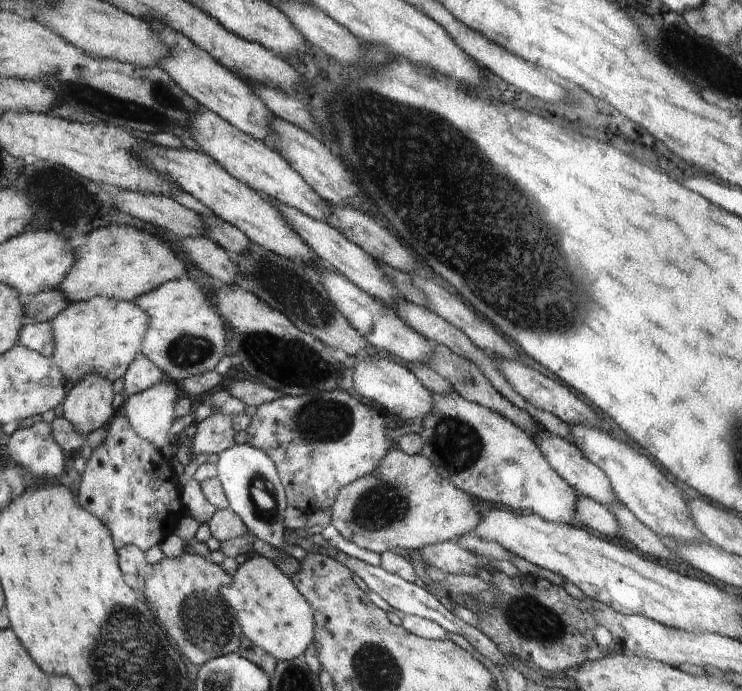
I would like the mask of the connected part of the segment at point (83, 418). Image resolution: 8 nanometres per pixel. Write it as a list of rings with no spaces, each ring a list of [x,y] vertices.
[[[92,373],[74,385],[67,396],[64,416],[88,436],[112,420],[112,383],[107,376]]]

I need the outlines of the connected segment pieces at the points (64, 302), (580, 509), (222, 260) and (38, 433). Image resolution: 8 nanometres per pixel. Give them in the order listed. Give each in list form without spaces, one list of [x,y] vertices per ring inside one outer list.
[[[60,289],[47,290],[27,299],[27,316],[29,321],[53,322],[67,308],[71,307],[71,300]]]
[[[577,494],[576,516],[577,520],[580,520],[584,526],[596,530],[598,534],[612,537],[621,536],[619,520],[610,508],[587,496]]]
[[[190,237],[184,239],[180,250],[197,268],[201,268],[222,284],[237,286],[239,280],[238,265],[231,261],[227,251],[208,237]]]
[[[39,419],[31,427],[20,428],[14,432],[10,444],[8,444],[8,450],[10,450],[9,455],[12,460],[16,461],[25,472],[29,470],[29,473],[35,475],[36,479],[42,480],[50,480],[60,476],[64,472],[64,468],[67,469],[66,460],[70,455],[56,440],[53,424]]]

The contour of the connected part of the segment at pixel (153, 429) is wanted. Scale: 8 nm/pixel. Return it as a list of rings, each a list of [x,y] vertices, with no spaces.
[[[164,376],[154,386],[127,397],[122,407],[136,434],[152,441],[167,458],[170,458],[168,434],[178,402],[178,384],[174,383]]]

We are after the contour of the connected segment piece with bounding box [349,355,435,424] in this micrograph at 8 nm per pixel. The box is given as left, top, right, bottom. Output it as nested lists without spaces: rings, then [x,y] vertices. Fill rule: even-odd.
[[[383,355],[371,357],[370,361],[364,358],[355,358],[358,365],[349,365],[353,370],[353,386],[364,398],[374,402],[384,411],[396,414],[402,420],[417,423],[435,411],[435,397],[433,392],[426,388],[416,375],[409,369],[396,362],[385,359]]]

